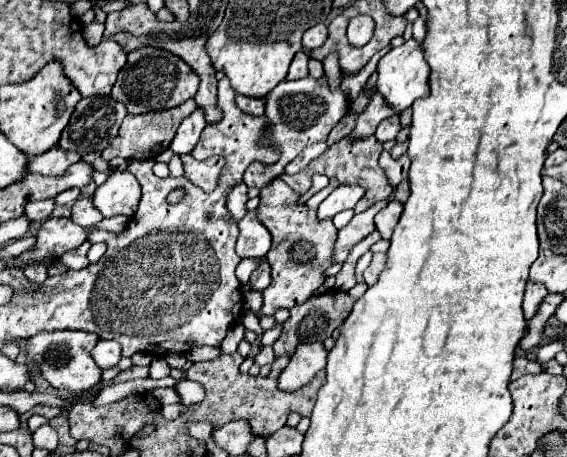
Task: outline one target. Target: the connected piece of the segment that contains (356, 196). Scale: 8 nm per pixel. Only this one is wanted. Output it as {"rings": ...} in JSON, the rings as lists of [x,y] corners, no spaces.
{"rings":[[[339,185],[333,193],[319,205],[319,219],[331,219],[343,209],[353,209],[357,201],[365,195],[365,187],[361,185]]]}

